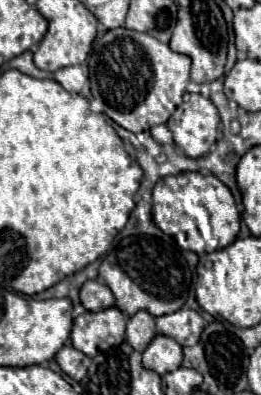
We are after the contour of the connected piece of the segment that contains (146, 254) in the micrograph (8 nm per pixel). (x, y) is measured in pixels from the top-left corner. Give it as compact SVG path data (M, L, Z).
M133 213L129 225L119 233L115 245L105 255L99 267L101 279L115 295L115 305L123 311L125 317L135 315L145 309L151 315L167 315L181 309L187 301L191 285L191 269L181 255L175 239L165 235L153 219L139 219L141 215Z

